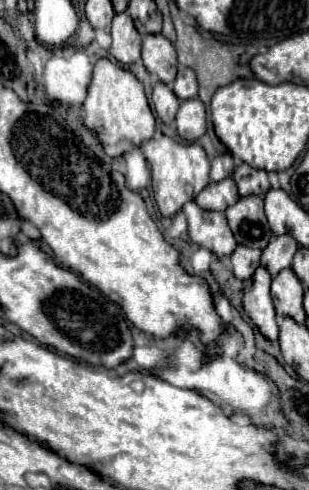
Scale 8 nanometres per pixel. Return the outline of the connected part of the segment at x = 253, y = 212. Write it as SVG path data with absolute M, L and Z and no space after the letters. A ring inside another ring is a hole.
M245 196L237 204L225 210L229 228L235 234L235 240L241 246L253 246L263 250L273 232L269 230L265 212L263 212L263 198L261 196Z

